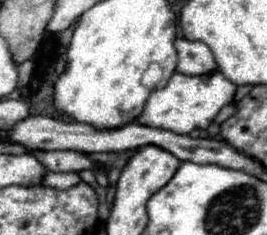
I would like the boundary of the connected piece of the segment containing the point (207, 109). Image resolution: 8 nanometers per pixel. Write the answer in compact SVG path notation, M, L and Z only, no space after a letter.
M211 71L209 75L183 75L173 73L169 83L163 89L151 91L143 113L137 117L141 125L169 129L173 133L191 133L193 129L207 129L217 113L233 101L237 87L221 75L221 71Z

